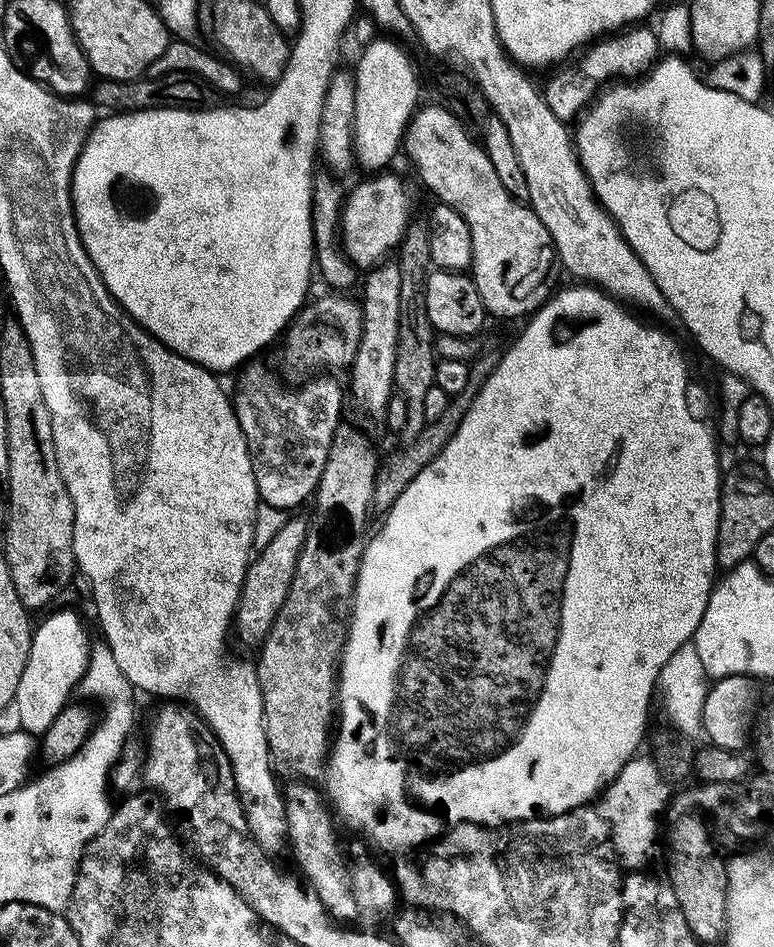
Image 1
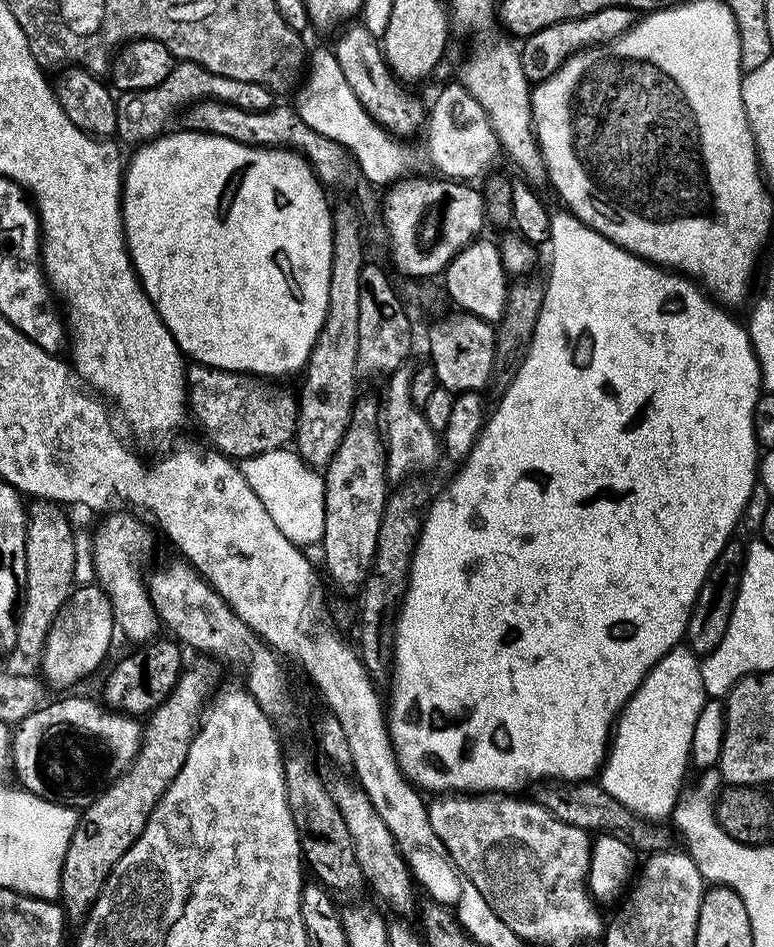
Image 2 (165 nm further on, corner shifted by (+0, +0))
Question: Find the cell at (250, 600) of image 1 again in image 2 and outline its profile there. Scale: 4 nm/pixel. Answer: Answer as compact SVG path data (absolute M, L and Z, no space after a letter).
M200 658L197 664L189 663L185 667L162 706L148 713L142 728L140 749L132 765L112 781L94 803L79 813L66 858L62 862L59 899L65 917L71 923L73 920L76 926L83 925L92 903L104 889L104 881L108 879L112 867L119 862L122 854L126 854L126 850L130 850L130 846L134 846L162 794L166 794L170 782L178 778L178 770L182 770L186 754L190 754L190 742L196 736L206 705L217 687L215 663L215 659Z

